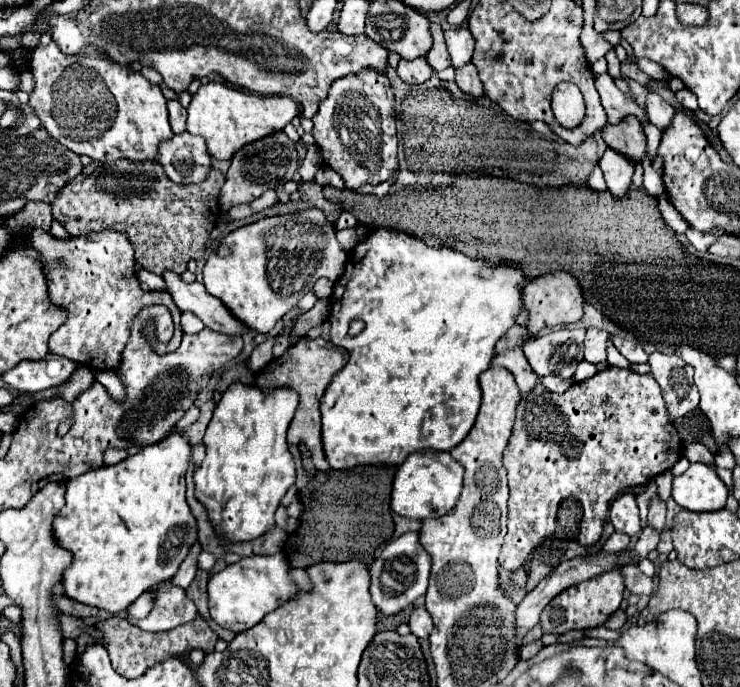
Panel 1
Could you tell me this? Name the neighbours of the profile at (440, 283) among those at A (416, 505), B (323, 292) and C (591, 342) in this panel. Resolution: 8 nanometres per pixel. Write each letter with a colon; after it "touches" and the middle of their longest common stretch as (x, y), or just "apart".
A: touches (423, 450)
B: touches (332, 290)
C: apart

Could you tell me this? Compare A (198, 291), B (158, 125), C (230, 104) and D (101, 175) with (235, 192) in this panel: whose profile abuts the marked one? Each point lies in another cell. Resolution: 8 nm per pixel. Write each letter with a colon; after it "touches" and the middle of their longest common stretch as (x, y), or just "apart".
A: apart
B: apart
C: touches (255, 141)
D: touches (219, 195)

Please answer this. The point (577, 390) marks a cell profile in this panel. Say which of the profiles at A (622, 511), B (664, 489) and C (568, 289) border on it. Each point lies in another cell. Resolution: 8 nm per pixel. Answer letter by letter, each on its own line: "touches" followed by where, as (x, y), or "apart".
A: touches (613, 499)
B: touches (661, 472)
C: apart

